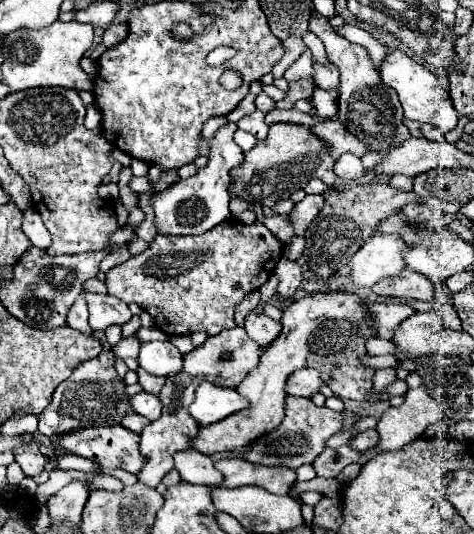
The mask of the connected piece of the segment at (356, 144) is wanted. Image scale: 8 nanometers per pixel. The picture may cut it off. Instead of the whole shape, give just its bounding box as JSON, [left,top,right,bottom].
[309,121,367,161]

